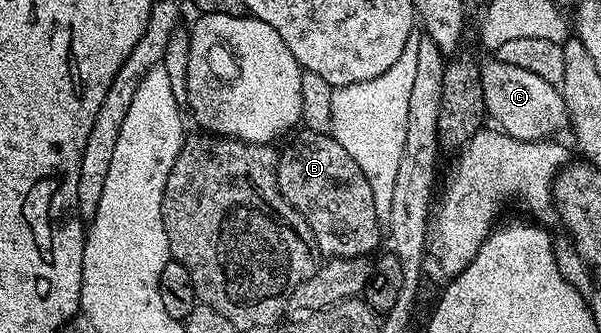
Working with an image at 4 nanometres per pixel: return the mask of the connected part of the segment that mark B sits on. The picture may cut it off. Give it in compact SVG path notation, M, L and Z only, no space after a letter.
M306 129L300 132L287 148L279 151L279 163L275 167L277 181L285 201L289 201L289 205L293 205L293 209L305 217L309 229L313 229L320 256L327 259L358 259L370 256L370 251L378 252L381 220L375 208L371 183L367 175L361 173L361 165L349 157L347 150L330 133Z

